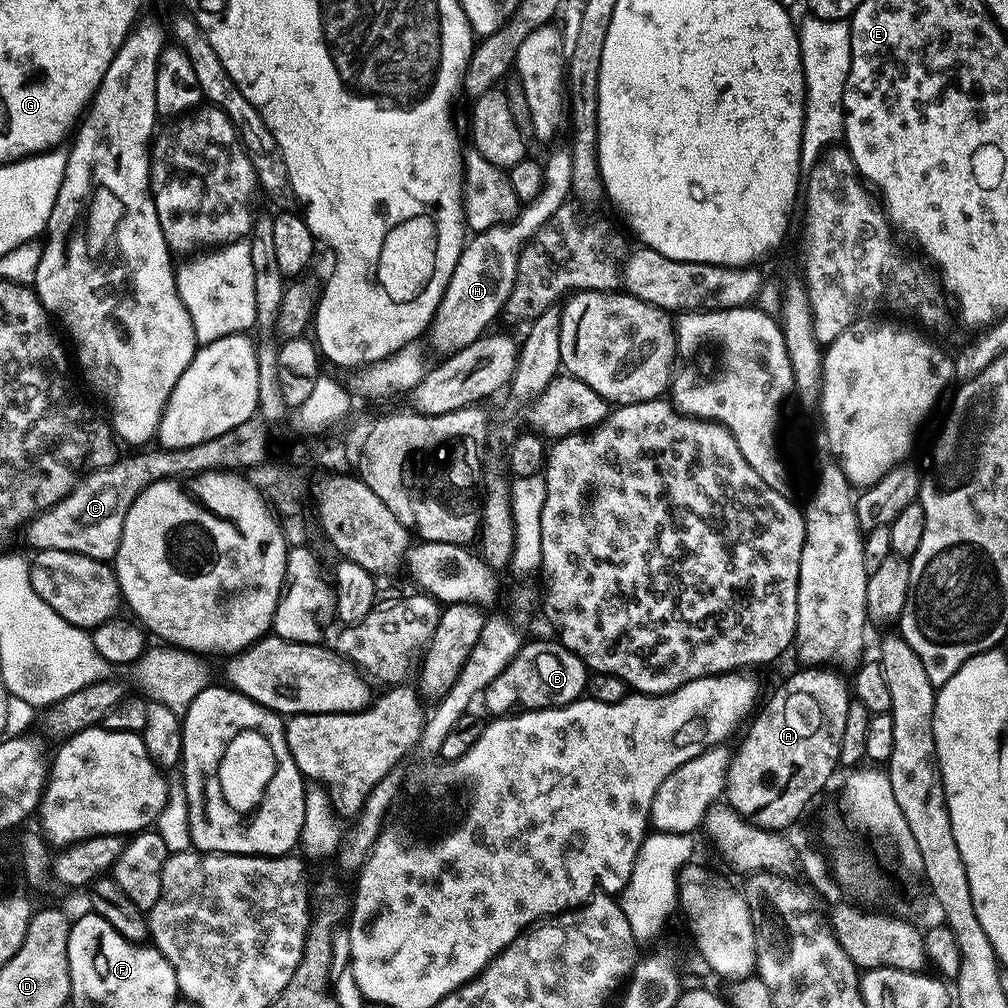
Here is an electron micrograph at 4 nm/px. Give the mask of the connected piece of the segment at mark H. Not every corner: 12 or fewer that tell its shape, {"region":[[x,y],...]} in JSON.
{"region":[[567,147],[516,217],[475,233],[436,311],[440,343],[465,348],[508,307],[520,255],[569,203]]}

